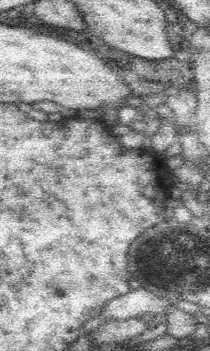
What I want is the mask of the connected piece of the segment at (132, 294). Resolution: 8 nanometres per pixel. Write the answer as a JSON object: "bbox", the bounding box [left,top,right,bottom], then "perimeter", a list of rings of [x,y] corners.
{"bbox":[99,286,169,320],"perimeter":[[[141,286],[109,300],[99,312],[99,316],[103,315],[107,320],[129,320],[150,316],[162,319],[167,306],[169,306],[167,298],[157,296]]]}

